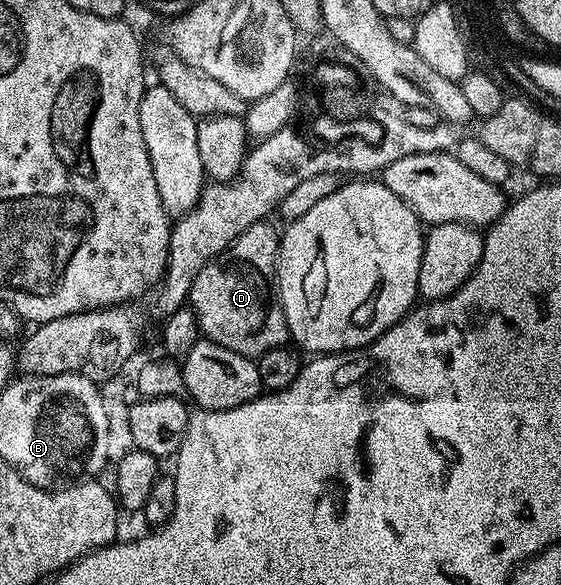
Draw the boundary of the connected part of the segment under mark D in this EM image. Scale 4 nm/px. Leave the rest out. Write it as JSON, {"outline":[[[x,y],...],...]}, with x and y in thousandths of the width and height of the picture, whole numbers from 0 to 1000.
{"outline":[[[465,378],[462,381],[455,381],[453,385],[446,385],[446,391],[433,395],[433,398],[424,403],[422,409],[417,410],[415,415],[412,415],[412,419],[405,422],[405,426],[398,429],[394,436],[383,436],[371,448],[371,451],[358,460],[358,463],[353,467],[353,474],[346,474],[342,492],[335,503],[335,518],[339,520],[340,530],[348,537],[349,550],[357,554],[357,564],[362,578],[365,581],[387,586],[389,590],[396,590],[412,600],[422,600],[424,605],[435,607],[439,612],[451,617],[462,614],[467,603],[474,603],[481,597],[508,591],[517,579],[513,569],[513,550],[506,540],[504,528],[499,526],[497,509],[494,509],[494,506],[488,503],[488,485],[492,482],[492,446],[499,434],[499,402],[496,400],[496,395],[490,395],[490,391],[483,388],[481,383],[483,379]]]}

